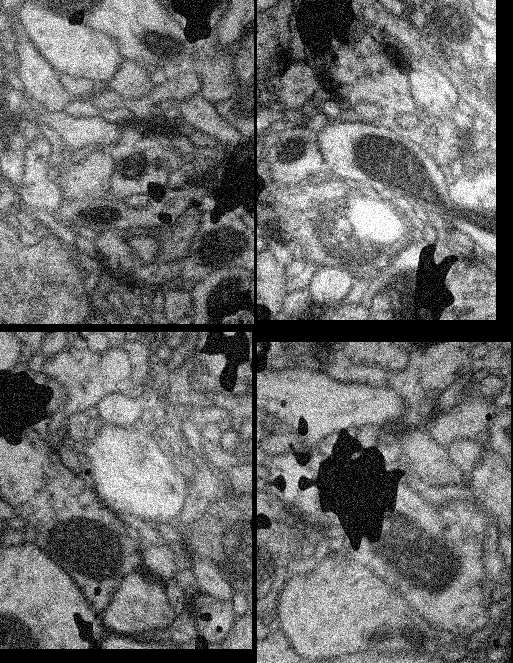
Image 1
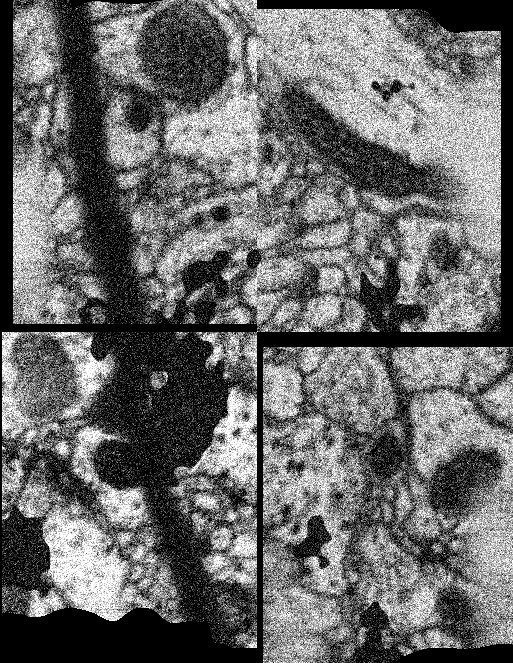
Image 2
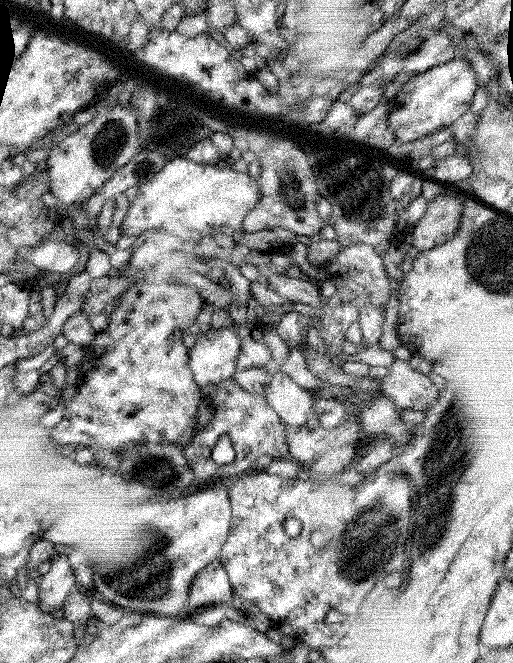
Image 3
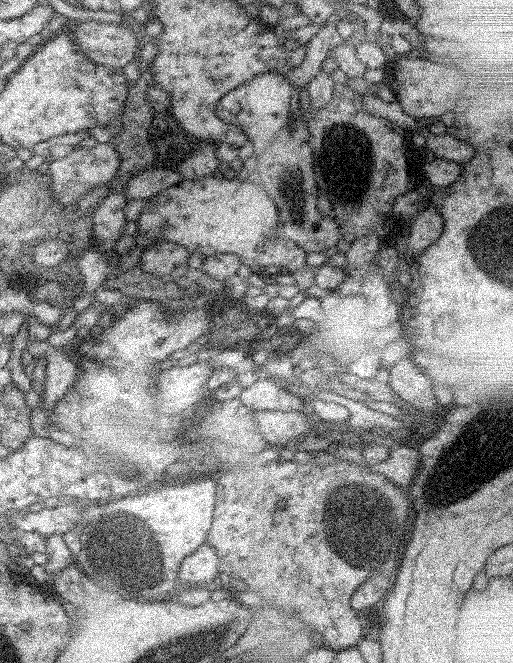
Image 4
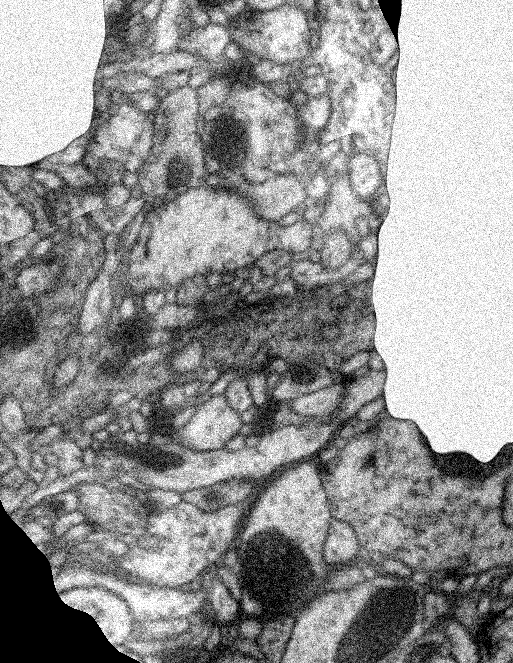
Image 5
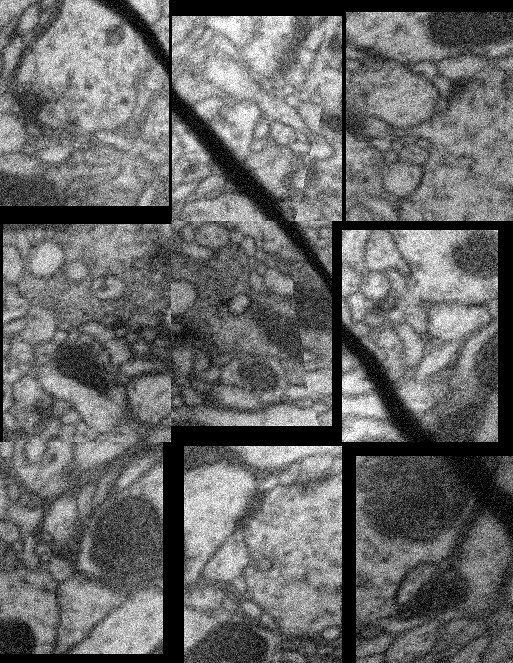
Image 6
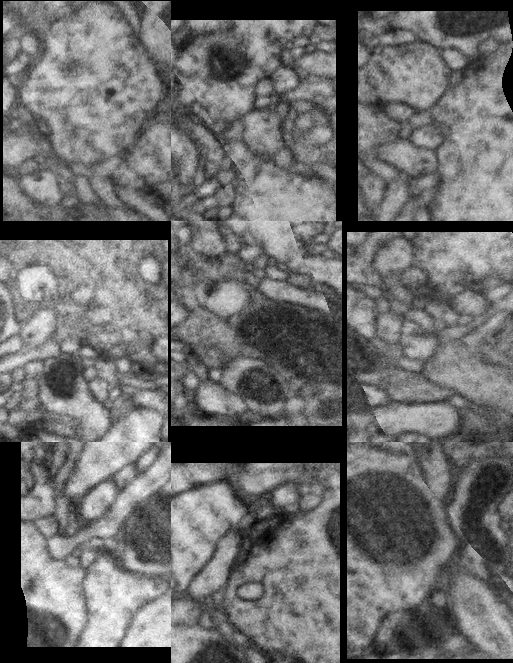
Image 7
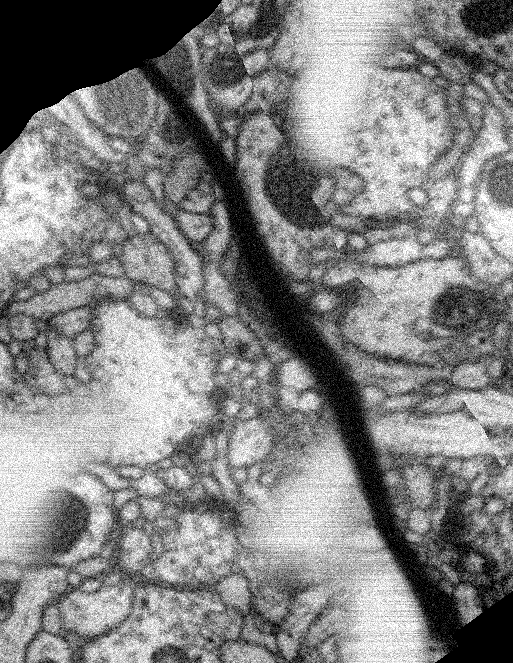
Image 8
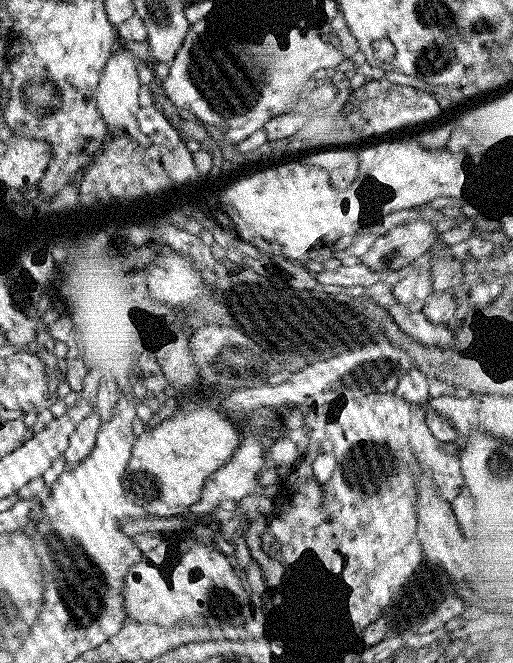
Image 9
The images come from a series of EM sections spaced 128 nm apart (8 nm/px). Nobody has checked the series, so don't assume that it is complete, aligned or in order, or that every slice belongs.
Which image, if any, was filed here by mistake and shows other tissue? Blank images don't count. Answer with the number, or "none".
1

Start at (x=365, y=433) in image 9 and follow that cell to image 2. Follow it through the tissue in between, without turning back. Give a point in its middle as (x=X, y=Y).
(x=464, y=354)

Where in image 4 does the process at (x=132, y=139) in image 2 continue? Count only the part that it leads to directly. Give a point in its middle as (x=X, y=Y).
(x=425, y=230)

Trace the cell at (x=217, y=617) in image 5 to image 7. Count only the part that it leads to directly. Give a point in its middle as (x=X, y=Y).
(x=102, y=497)

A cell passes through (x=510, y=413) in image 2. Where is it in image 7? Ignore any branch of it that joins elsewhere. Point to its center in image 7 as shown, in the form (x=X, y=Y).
(x=214, y=576)

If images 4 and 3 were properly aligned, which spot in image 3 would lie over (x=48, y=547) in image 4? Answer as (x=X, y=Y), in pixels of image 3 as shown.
(x=53, y=555)

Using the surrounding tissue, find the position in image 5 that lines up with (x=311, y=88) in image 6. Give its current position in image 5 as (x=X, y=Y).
(x=173, y=24)

